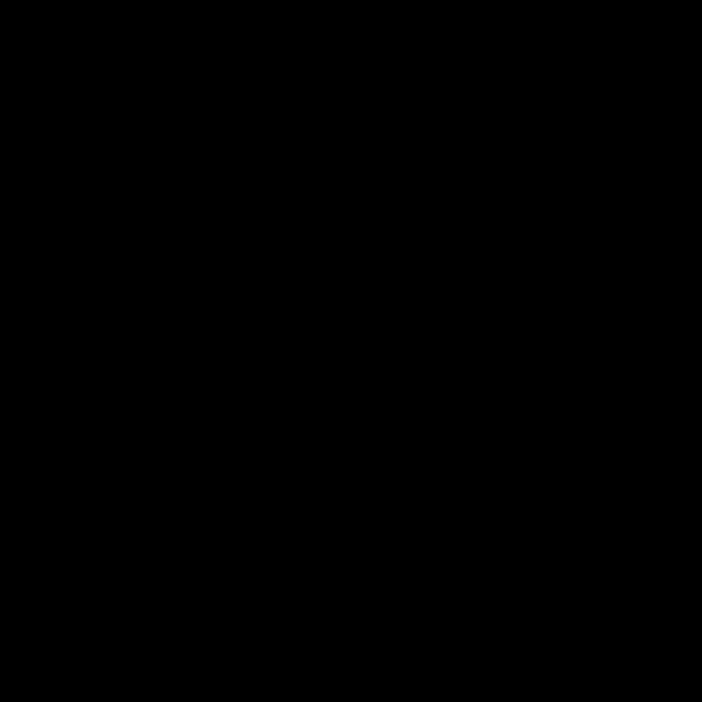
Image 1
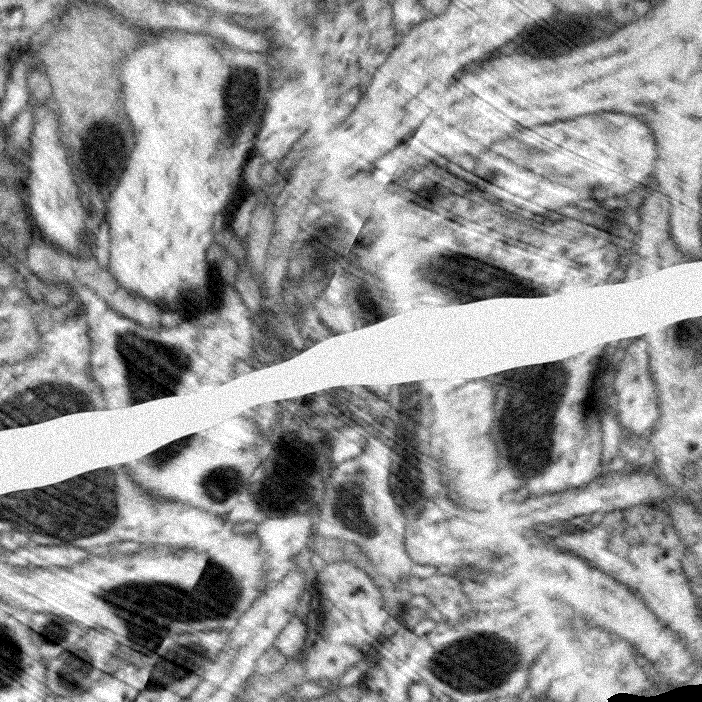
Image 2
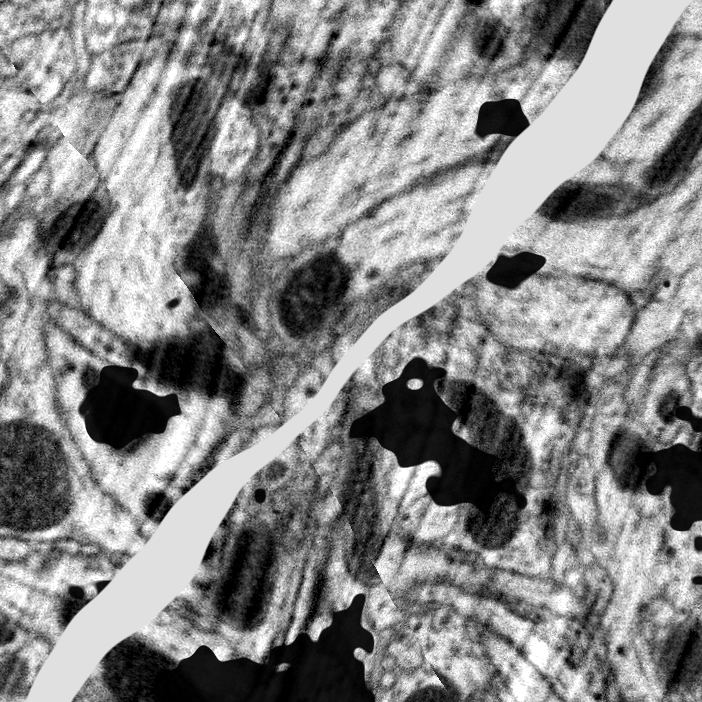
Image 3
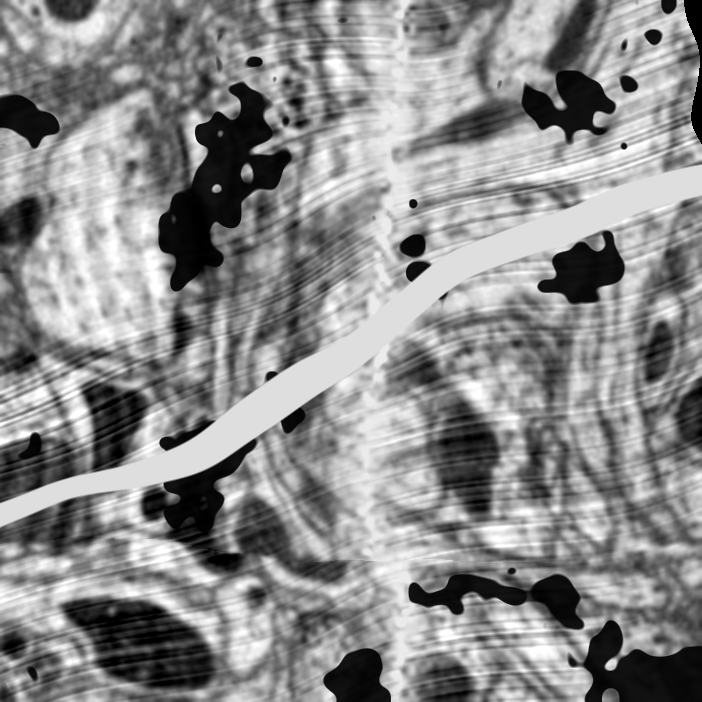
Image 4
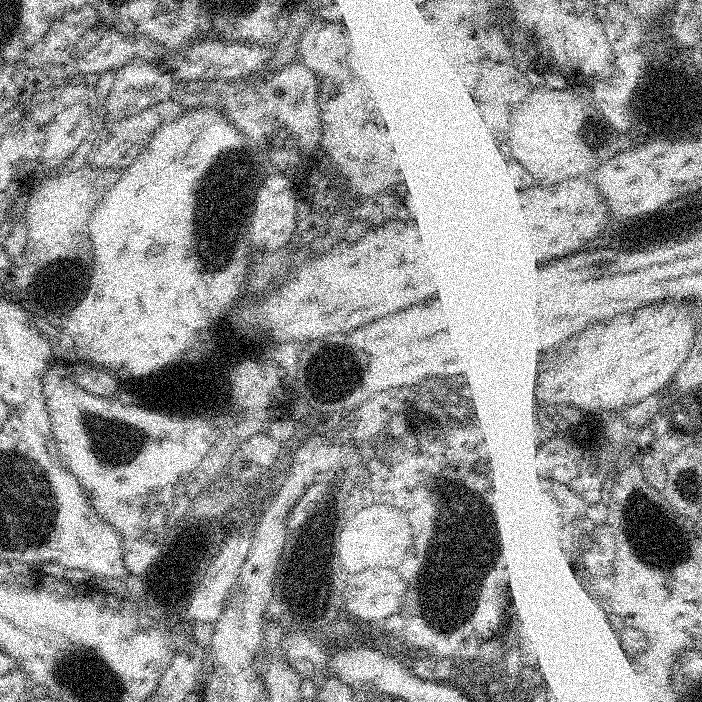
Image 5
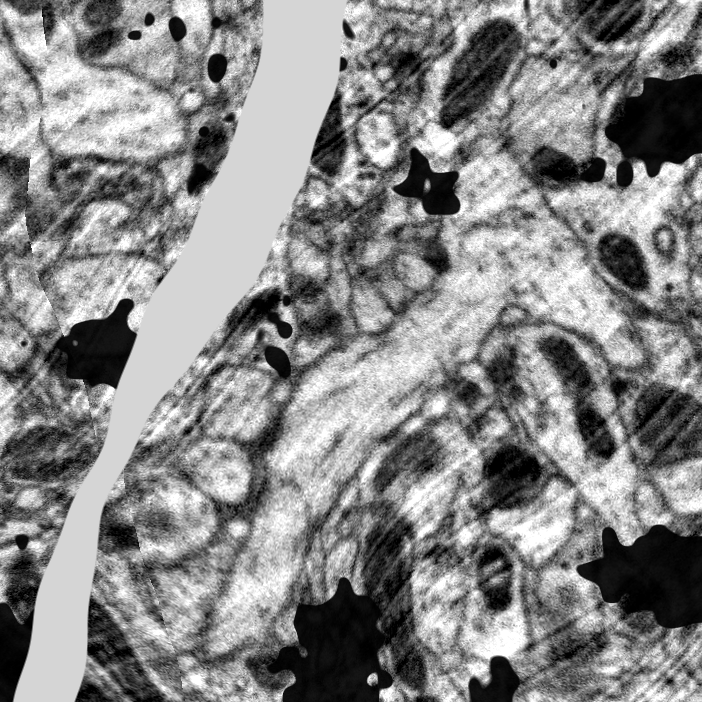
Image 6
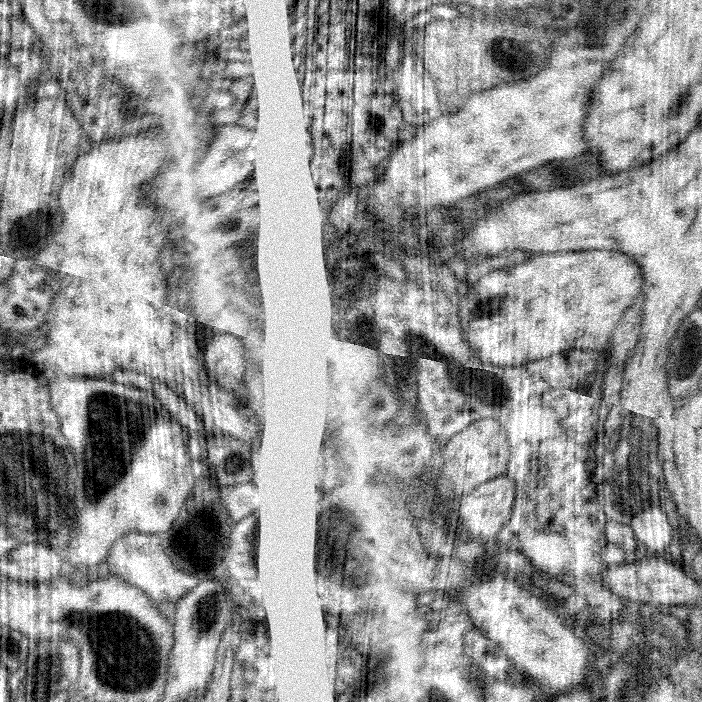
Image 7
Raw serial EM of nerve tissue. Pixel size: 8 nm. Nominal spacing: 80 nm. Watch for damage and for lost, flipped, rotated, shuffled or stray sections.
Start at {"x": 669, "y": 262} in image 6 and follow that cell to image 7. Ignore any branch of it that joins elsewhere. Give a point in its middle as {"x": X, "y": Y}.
{"x": 21, "y": 306}

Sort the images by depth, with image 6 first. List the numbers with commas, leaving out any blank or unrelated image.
6, 7, 4, 2, 3, 5

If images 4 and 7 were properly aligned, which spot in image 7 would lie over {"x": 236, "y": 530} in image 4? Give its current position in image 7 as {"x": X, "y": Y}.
{"x": 249, "y": 536}

